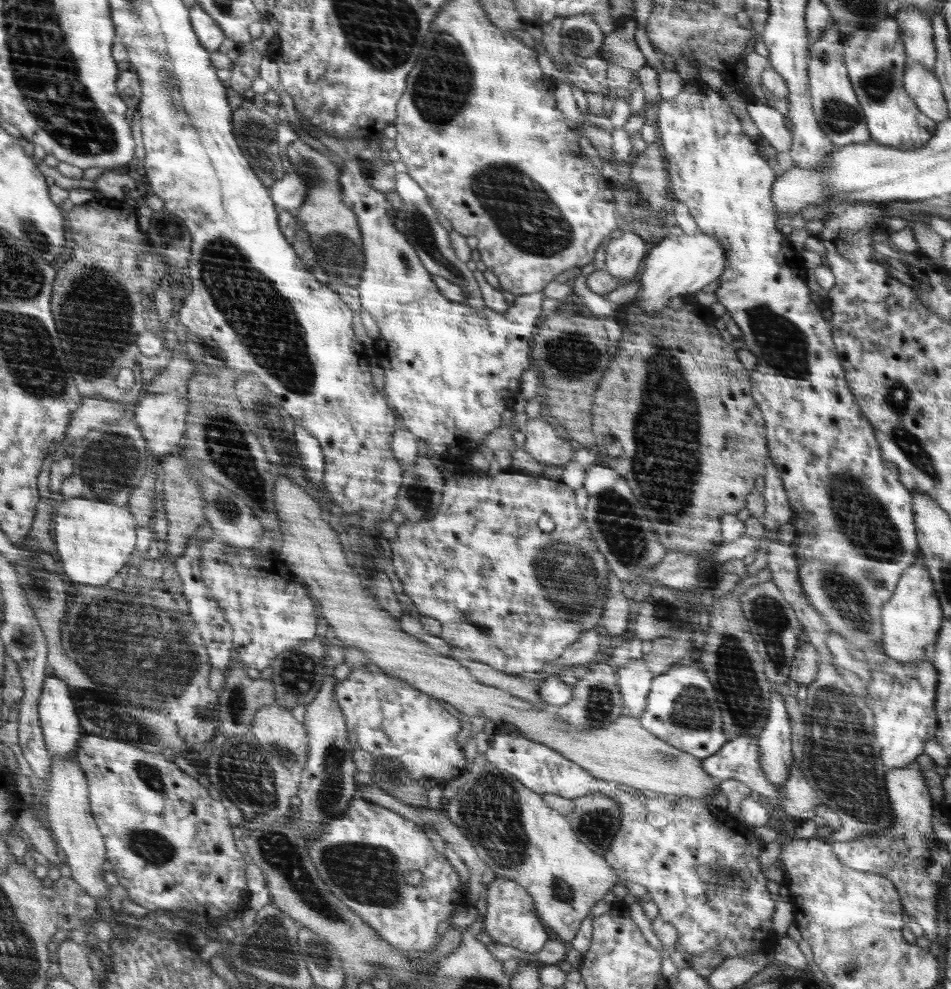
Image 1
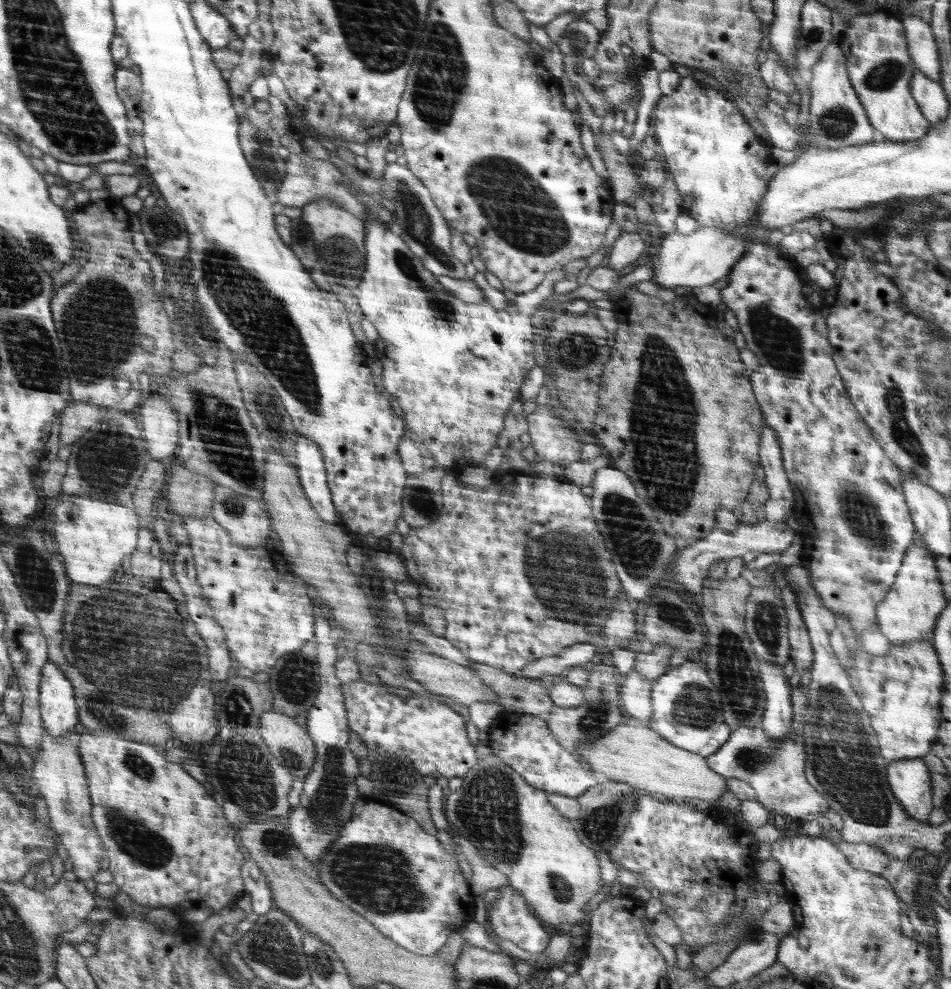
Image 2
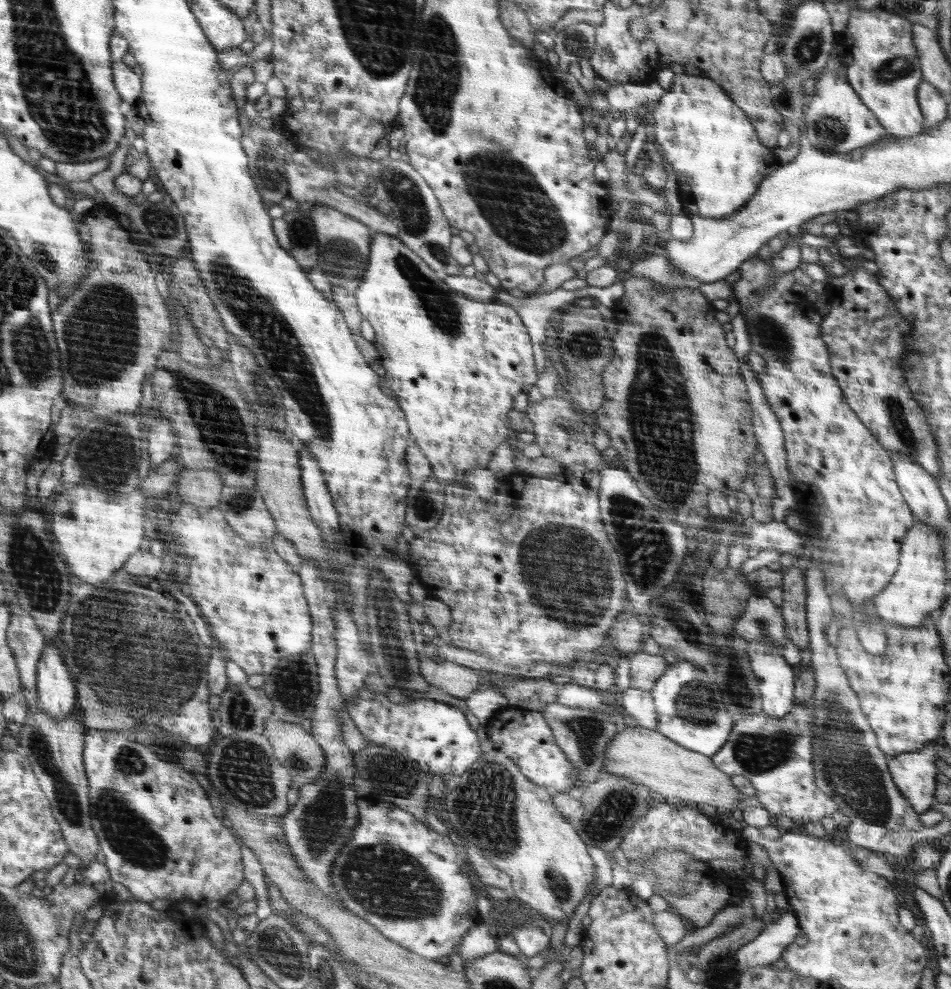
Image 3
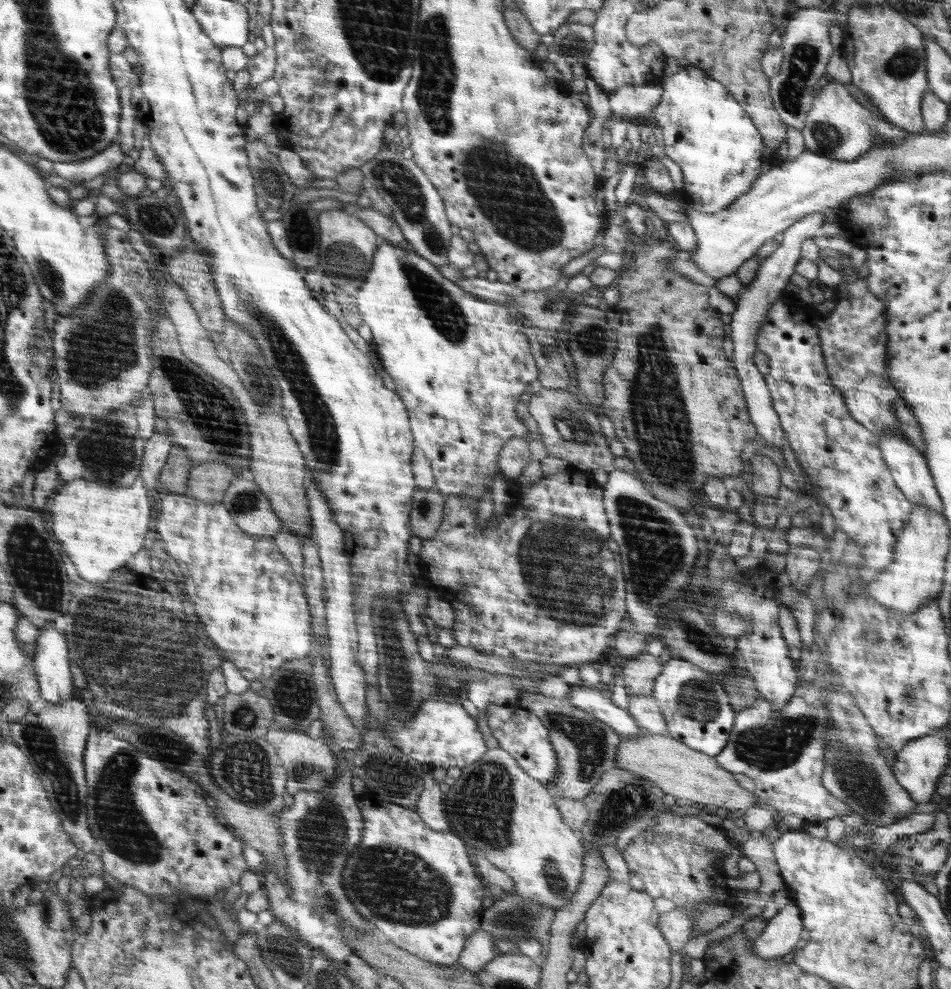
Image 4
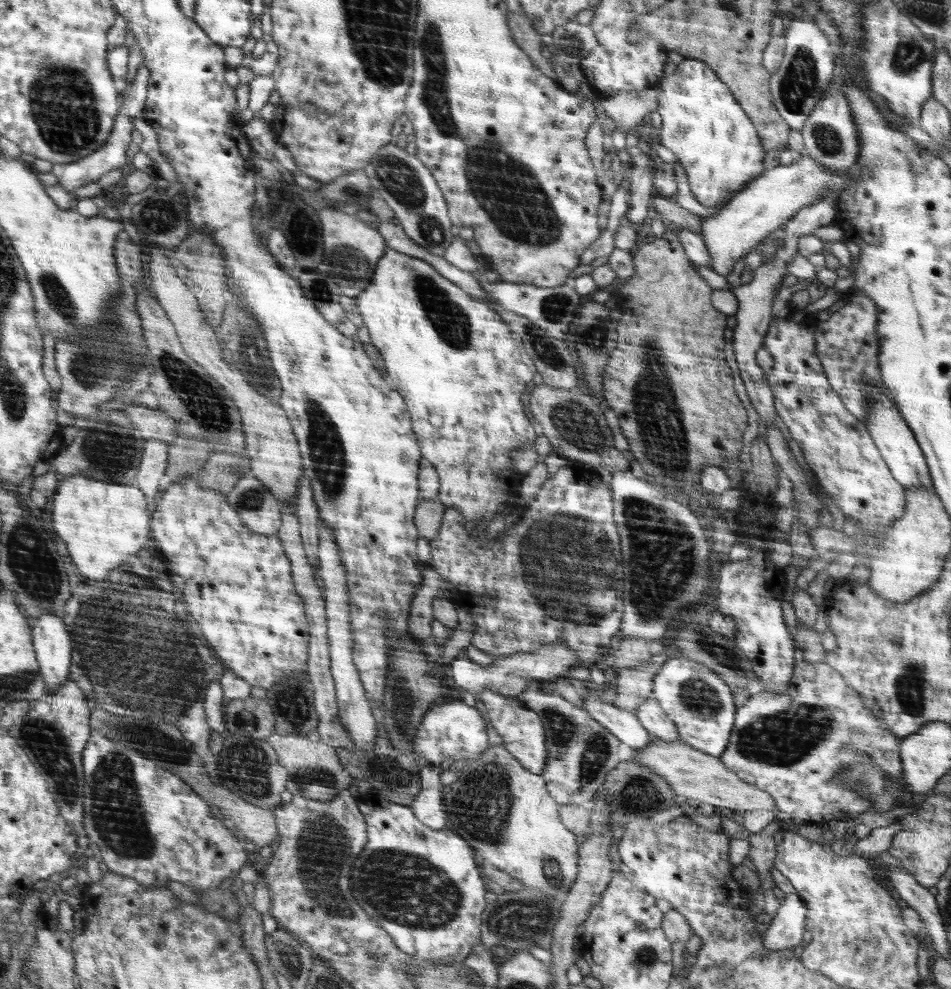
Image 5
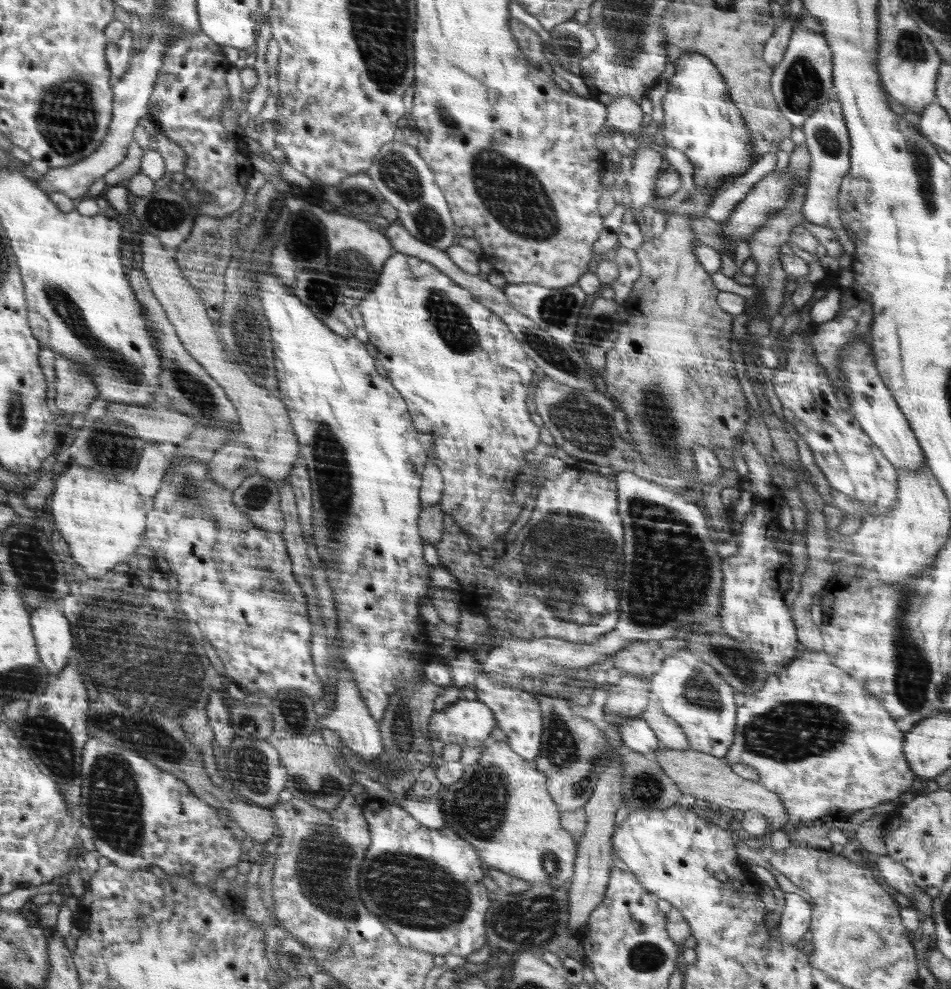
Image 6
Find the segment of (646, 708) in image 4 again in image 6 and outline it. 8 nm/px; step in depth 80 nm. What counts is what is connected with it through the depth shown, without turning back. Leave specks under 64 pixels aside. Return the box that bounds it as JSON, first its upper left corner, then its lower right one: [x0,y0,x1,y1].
[640,698,689,751]

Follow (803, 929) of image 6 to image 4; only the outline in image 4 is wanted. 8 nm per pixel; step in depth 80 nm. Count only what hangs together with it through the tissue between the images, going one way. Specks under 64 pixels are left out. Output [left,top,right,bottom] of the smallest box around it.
[751,897,803,958]

